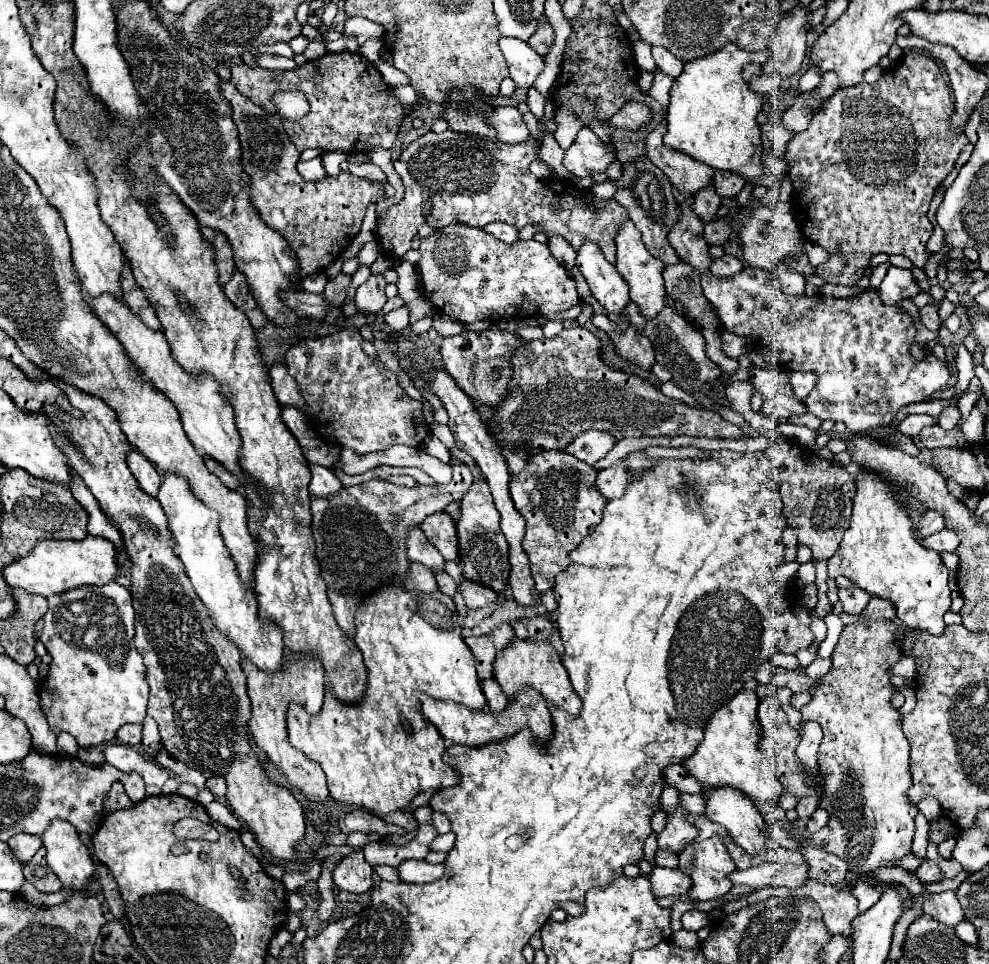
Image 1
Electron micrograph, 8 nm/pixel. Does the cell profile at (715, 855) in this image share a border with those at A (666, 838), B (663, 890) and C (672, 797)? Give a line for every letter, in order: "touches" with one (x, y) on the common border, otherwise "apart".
A: touches (686, 845)
B: touches (688, 876)
C: apart

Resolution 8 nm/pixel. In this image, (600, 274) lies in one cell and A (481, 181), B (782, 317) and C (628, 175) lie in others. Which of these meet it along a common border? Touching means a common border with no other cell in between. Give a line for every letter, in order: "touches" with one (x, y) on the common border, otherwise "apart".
A: touches (599, 249)
B: apart
C: apart

